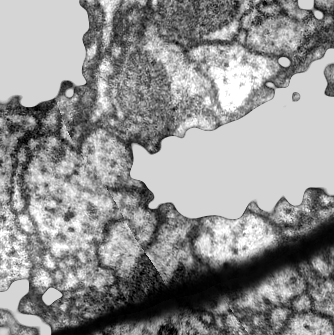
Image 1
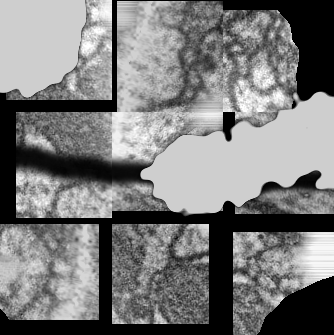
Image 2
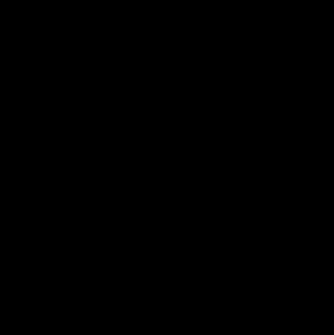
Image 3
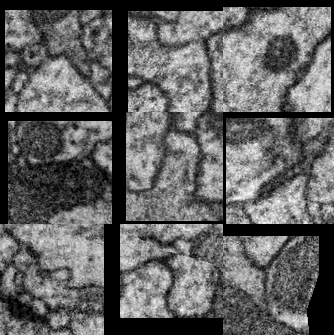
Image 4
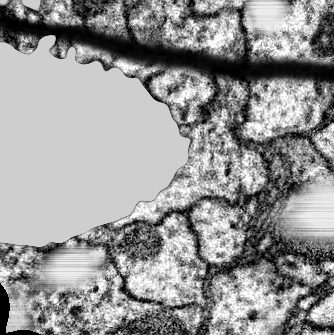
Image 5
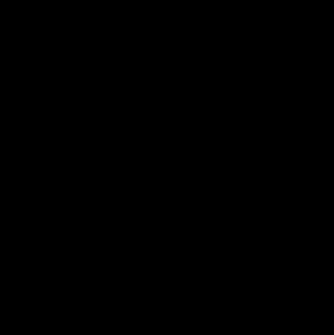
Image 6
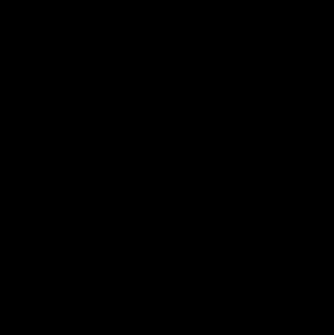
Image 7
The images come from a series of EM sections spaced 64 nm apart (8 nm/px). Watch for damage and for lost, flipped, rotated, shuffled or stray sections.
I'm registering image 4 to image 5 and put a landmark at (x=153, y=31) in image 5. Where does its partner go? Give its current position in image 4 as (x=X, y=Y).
(x=106, y=47)

